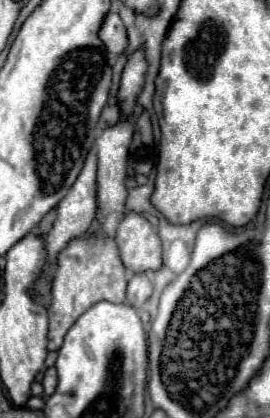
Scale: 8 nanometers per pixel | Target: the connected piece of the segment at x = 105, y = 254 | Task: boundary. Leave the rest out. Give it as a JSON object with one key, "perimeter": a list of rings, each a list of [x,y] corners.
{"perimeter":[[[95,233],[91,239],[73,239],[59,253],[59,269],[53,281],[51,307],[49,307],[49,351],[57,351],[63,345],[63,337],[71,325],[95,303],[111,301],[123,303],[129,275],[121,263],[115,239],[105,233]]]}

